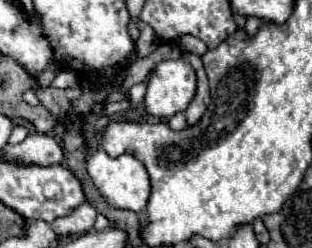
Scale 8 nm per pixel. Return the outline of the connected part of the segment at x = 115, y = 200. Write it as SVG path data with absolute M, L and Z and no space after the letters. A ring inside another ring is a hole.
M98 148L94 154L88 156L86 170L92 184L98 188L98 192L104 196L104 200L110 206L132 212L142 212L146 208L146 202L150 198L150 178L146 174L144 164L138 162L134 156L124 154L118 158L110 158L102 148Z

